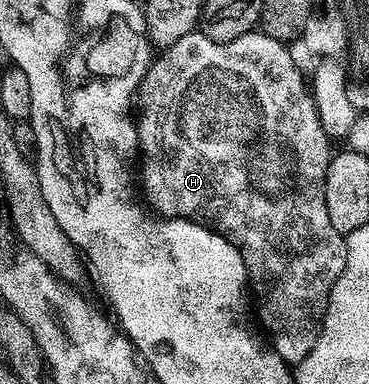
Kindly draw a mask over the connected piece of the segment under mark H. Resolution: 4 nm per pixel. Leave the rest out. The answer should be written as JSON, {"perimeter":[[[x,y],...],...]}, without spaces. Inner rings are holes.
{"perimeter":[[[199,29],[194,30],[186,37],[174,41],[174,45],[163,48],[149,63],[148,72],[144,74],[138,88],[140,115],[138,111],[135,124],[138,144],[138,187],[142,192],[143,202],[160,217],[199,217],[201,220],[211,221],[215,230],[240,248],[248,270],[248,282],[254,296],[254,311],[258,316],[259,326],[261,323],[272,334],[271,346],[283,357],[284,362],[295,365],[308,356],[310,349],[314,349],[318,341],[332,287],[346,265],[348,244],[345,236],[341,235],[338,229],[334,229],[334,225],[330,225],[330,213],[326,213],[324,182],[330,158],[330,140],[320,124],[316,103],[311,97],[306,78],[300,72],[297,60],[292,60],[288,50],[285,44],[279,43],[277,39],[271,39],[259,29],[247,31],[242,37],[229,43],[215,43]]]}

